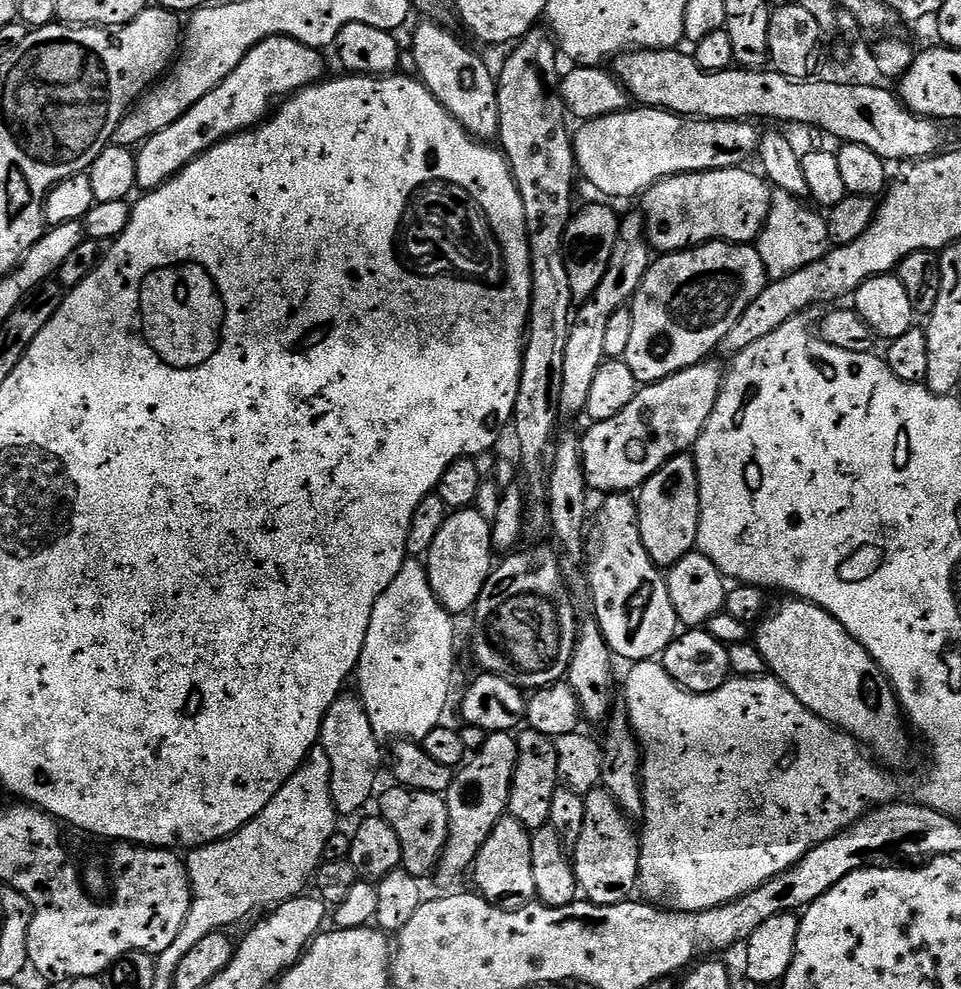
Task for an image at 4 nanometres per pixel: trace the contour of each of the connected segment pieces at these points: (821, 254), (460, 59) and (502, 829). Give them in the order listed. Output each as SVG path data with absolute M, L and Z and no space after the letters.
M773 191L772 208L758 237L758 251L769 277L779 278L827 257L830 251L828 222L815 207L812 208L807 208L795 196Z
M420 22L416 33L412 36L412 60L416 63L415 75L424 81L425 86L442 102L442 106L480 142L492 142L500 135L500 111L498 110L498 94L496 93L497 77L484 65L480 56L475 56L458 37L444 29L445 25L440 22Z
M505 814L490 830L490 838L482 846L474 865L476 884L479 895L497 904L500 908L525 908L536 900L534 886L534 866L530 866L530 846L532 838L528 829L515 819Z

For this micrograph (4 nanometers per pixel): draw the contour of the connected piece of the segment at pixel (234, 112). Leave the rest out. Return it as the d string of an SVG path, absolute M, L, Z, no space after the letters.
M271 36L261 44L255 44L246 58L238 62L236 69L214 90L210 90L202 102L178 118L178 122L139 145L136 152L137 189L152 192L162 187L206 150L249 128L255 128L273 111L281 98L301 92L309 84L325 79L324 60L320 56L323 56L321 49L306 46L289 36Z

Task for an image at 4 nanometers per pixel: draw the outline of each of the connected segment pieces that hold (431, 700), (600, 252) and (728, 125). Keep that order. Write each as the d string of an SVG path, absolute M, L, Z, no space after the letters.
M405 559L394 582L390 582L378 602L374 602L374 614L370 614L370 630L366 630L360 667L354 673L355 683L360 683L358 695L370 718L370 726L374 726L377 740L422 742L430 730L441 727L443 720L440 719L452 692L452 671L456 668L456 624L452 620L455 620L453 613L440 605L440 599L430 586L427 567L419 559Z
M600 202L604 204L588 204L584 209L577 211L575 215L573 215L572 219L569 220L568 225L566 226L566 230L564 231L564 261L566 262L566 274L570 274L570 294L572 295L572 303L573 305L579 306L584 304L591 296L594 294L594 290L598 290L598 282L602 282L602 276L606 274L606 270L610 266L610 254L614 254L614 246L618 242L618 238L620 237L620 221L621 217L619 215L616 216L616 212L611 208L613 205L608 202Z
M636 106L631 110L583 121L579 125L580 129L575 129L572 148L576 152L579 175L583 179L585 176L604 195L601 197L613 201L628 200L631 196L639 197L667 176L747 165L747 160L757 155L762 139L761 133L756 133L755 126L755 123L742 120L701 120L695 116L679 116L664 108Z

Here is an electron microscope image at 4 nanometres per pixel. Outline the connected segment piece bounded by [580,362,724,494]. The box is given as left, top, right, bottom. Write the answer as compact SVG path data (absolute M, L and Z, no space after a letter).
M701 362L696 364L693 368L684 368L681 372L676 372L672 376L667 376L665 380L659 380L657 384L643 385L630 402L630 406L626 406L626 410L622 410L622 414L614 414L614 418L610 418L609 420L597 420L591 425L592 429L590 429L588 433L583 433L580 442L580 457L582 458L582 466L584 467L585 482L589 489L595 490L595 488L597 488L597 490L600 491L600 494L631 493L633 490L639 489L641 485L645 484L660 467L667 463L668 460L687 453L689 450L695 449L698 438L702 434L702 430L706 426L706 422L710 418L714 406L718 402L720 388L724 384L722 368L720 372L719 366L712 363L713 362Z

